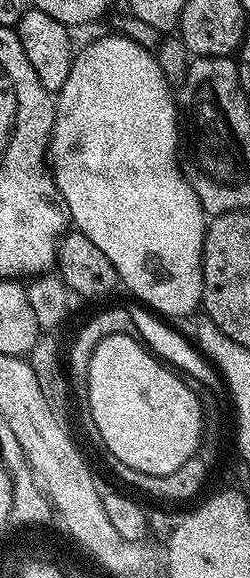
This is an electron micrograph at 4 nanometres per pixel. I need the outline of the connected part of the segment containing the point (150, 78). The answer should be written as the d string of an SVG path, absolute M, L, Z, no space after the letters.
M111 32L105 38L92 42L84 51L77 53L72 59L70 76L66 76L66 84L55 95L56 119L52 125L50 139L50 169L56 177L56 187L68 206L69 219L74 223L79 233L85 234L102 252L106 252L106 260L114 264L116 277L125 286L134 299L139 300L145 307L151 308L157 315L167 316L177 320L197 313L204 296L204 232L206 215L194 188L187 180L178 157L178 102L174 90L169 85L162 68L156 62L155 53L139 46L134 40L124 37L119 32Z

